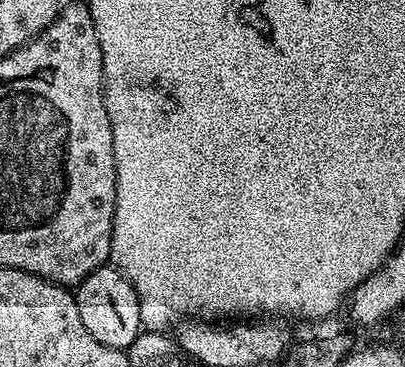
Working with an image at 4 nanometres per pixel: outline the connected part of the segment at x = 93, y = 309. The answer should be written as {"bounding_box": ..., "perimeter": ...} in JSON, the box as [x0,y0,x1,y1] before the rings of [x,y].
{"bounding_box":[76,264,143,350],"perimeter":[[[113,264],[101,265],[76,287],[80,320],[88,327],[88,335],[109,349],[129,350],[130,344],[143,332],[140,303],[132,283]]]}

